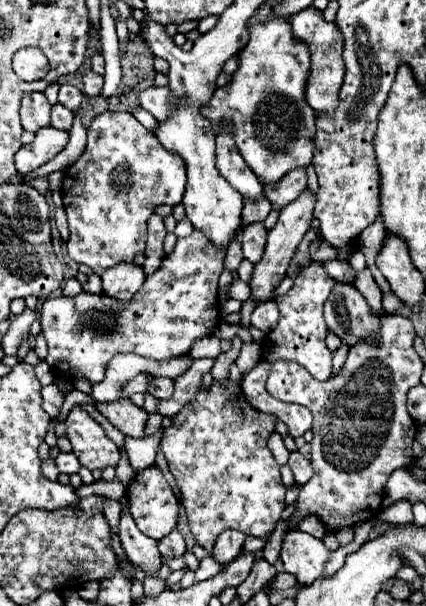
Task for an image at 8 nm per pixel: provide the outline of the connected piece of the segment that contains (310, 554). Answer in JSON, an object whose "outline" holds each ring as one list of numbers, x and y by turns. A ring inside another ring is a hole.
{"outline":[[371,521,361,522,354,529,354,540,346,546,340,546,335,551,328,550,328,548,324,546,324,542,318,540,318,538,314,538,312,534,306,534,306,532,302,532,302,530,296,530,296,528,294,528,294,530,288,530,288,532,284,534,282,550,280,550,280,558,282,558,282,562,284,562,284,570,290,572,290,574,294,574,294,576,298,578,298,584,302,584,302,586,312,584,316,578,332,576,336,570,342,568,346,556,358,550,358,548,368,540,372,528,373,525]]}

